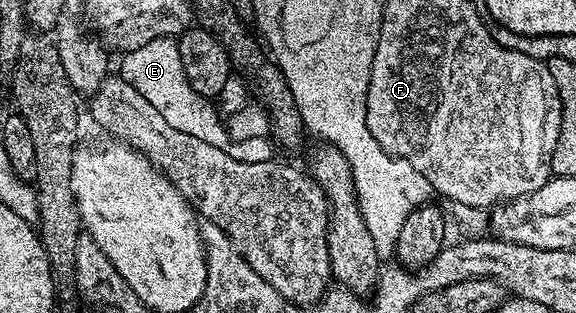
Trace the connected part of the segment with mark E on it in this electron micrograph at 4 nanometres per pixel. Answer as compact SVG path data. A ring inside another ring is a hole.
M176 37L151 40L151 44L130 50L122 58L125 59L121 62L120 77L125 78L135 92L140 92L148 100L167 119L167 124L179 128L179 132L187 132L198 140L204 140L206 144L215 144L215 148L220 150L230 149L229 131L216 105L210 99L199 96L199 92L191 88L187 72L183 72Z

